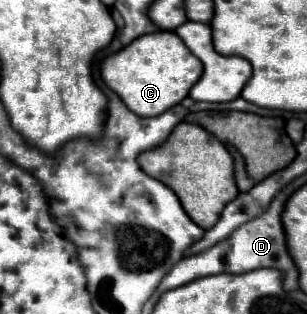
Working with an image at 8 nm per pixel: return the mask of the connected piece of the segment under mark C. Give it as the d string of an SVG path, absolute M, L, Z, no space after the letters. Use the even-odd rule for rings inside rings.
M157 31L135 39L101 63L101 77L139 117L155 117L179 105L199 81L203 65L173 31Z

